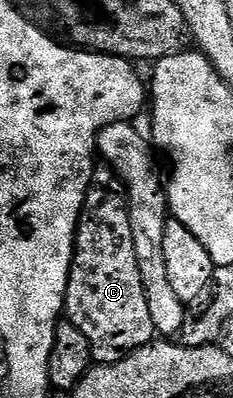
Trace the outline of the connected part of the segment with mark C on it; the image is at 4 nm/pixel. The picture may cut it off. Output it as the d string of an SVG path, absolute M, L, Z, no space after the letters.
M96 183L87 192L75 231L75 253L63 299L66 323L77 326L77 330L85 334L91 347L92 361L99 366L124 360L157 336L149 305L145 302L145 286L141 286L141 270L137 270L137 249L133 247L133 226L129 222L131 207L127 204L127 193L122 183L114 183Z

